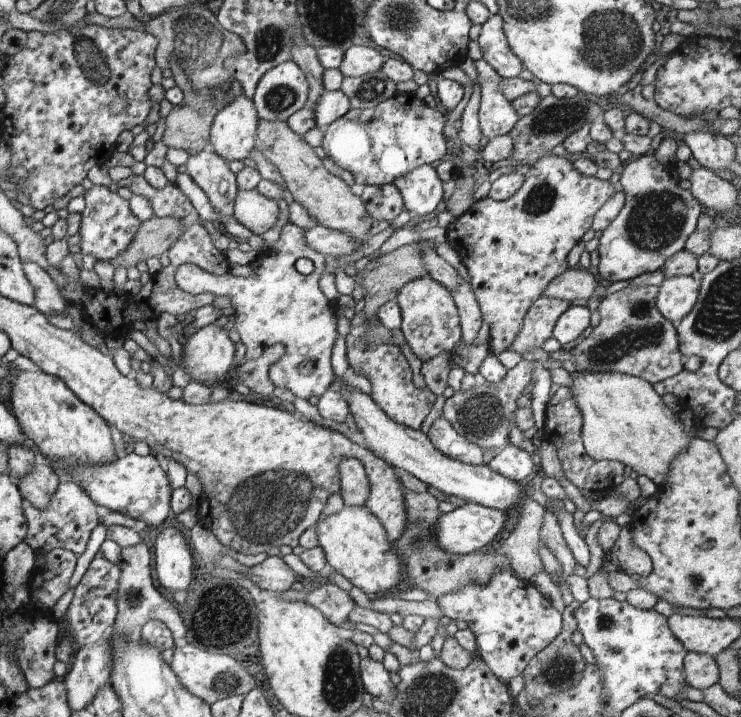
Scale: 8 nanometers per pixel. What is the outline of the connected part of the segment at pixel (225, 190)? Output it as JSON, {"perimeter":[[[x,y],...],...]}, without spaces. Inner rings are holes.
{"perimeter":[[[202,149],[188,157],[187,174],[208,196],[211,204],[223,216],[231,217],[234,212],[235,198],[238,192],[237,176],[230,171],[228,162],[218,156],[212,149]]]}

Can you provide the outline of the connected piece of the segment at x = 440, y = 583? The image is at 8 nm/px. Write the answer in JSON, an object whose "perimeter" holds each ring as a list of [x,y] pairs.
{"perimeter":[[[405,490],[409,523],[403,536],[396,541],[399,553],[404,556],[405,572],[411,585],[415,584],[415,588],[430,592],[431,598],[436,599],[470,583],[486,584],[497,568],[510,566],[509,558],[496,550],[491,550],[488,554],[475,551],[465,555],[444,552],[435,539],[435,528],[441,517],[438,503],[439,501],[428,492],[415,493]]]}

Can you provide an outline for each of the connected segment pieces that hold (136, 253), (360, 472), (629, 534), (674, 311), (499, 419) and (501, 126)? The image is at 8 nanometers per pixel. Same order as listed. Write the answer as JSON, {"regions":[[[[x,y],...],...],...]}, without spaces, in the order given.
{"regions":[[[[153,216],[144,221],[130,246],[120,256],[110,260],[113,267],[116,269],[121,266],[128,269],[142,260],[146,262],[152,256],[159,257],[178,241],[186,230],[181,222],[173,216]]],[[[346,459],[341,463],[343,474],[343,487],[340,489],[340,496],[346,507],[366,507],[371,486],[369,480],[358,459]]],[[[629,526],[622,527],[616,544],[608,551],[618,559],[620,571],[630,577],[638,575],[648,576],[652,572],[651,558],[636,543],[633,543],[633,532]]],[[[692,275],[666,277],[658,288],[655,300],[658,310],[671,323],[684,318],[699,297],[699,284]]],[[[539,356],[523,358],[512,369],[508,369],[506,376],[497,383],[486,382],[475,385],[472,391],[456,391],[447,398],[442,414],[452,424],[452,428],[466,440],[476,443],[483,451],[502,448],[510,444],[508,432],[511,430],[512,416],[518,410],[516,400],[530,388],[534,357]]],[[[484,59],[475,62],[477,81],[480,87],[480,104],[478,109],[479,125],[486,138],[494,138],[509,133],[520,116],[515,105],[501,91],[503,77]]]]}

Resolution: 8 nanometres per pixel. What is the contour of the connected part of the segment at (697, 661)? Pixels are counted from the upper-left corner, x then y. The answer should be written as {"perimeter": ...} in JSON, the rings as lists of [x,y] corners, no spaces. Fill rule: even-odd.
{"perimeter":[[[688,651],[684,668],[689,686],[703,691],[719,682],[719,666],[709,654]]]}

